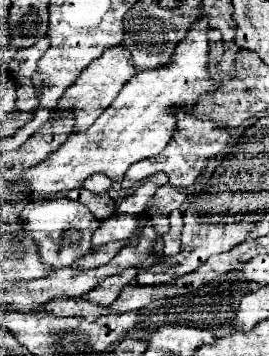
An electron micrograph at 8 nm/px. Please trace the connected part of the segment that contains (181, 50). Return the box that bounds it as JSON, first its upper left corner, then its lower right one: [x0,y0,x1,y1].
[20,16,216,196]

